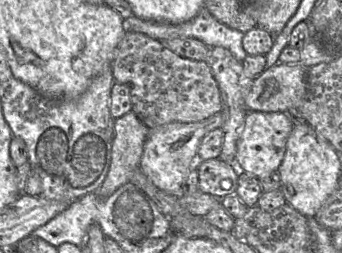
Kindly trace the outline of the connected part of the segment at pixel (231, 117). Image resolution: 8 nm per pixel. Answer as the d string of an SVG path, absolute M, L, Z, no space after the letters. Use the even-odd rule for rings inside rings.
M220 46L210 48L208 65L219 86L222 99L224 140L219 159L234 164L237 144L244 128L245 118L249 112L245 105L245 99L251 90L253 79L245 75L242 62L238 61L228 49Z

